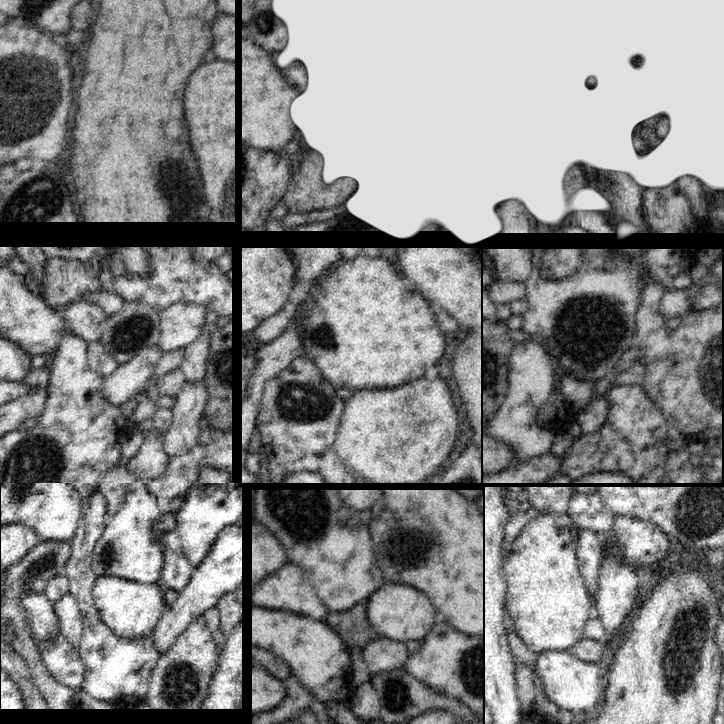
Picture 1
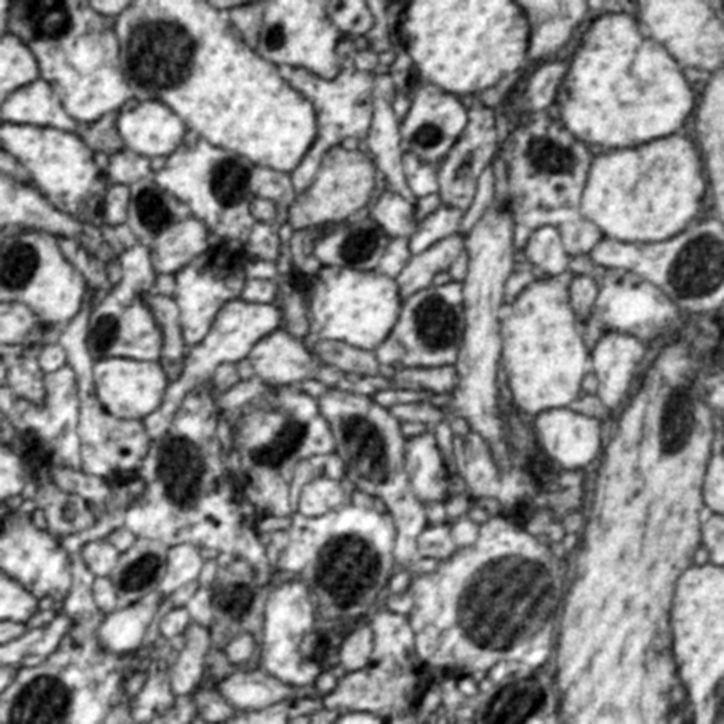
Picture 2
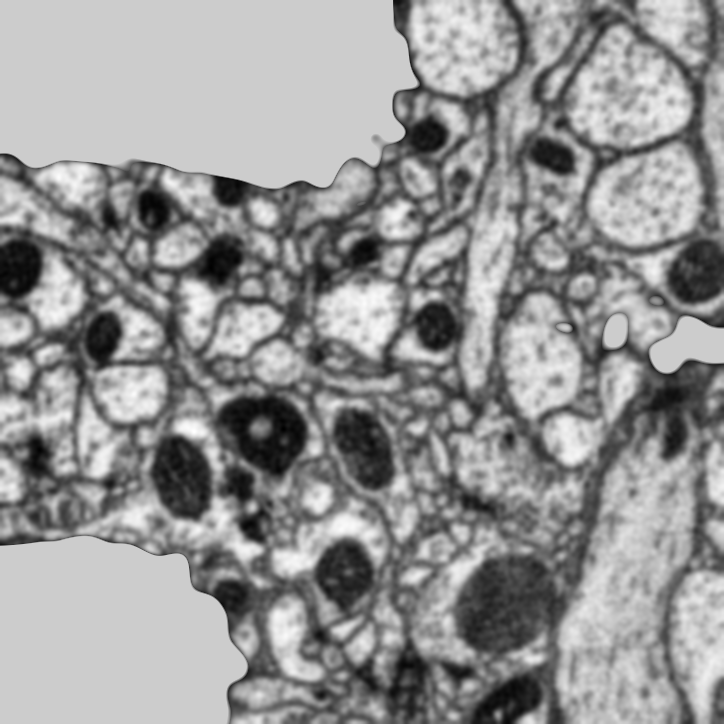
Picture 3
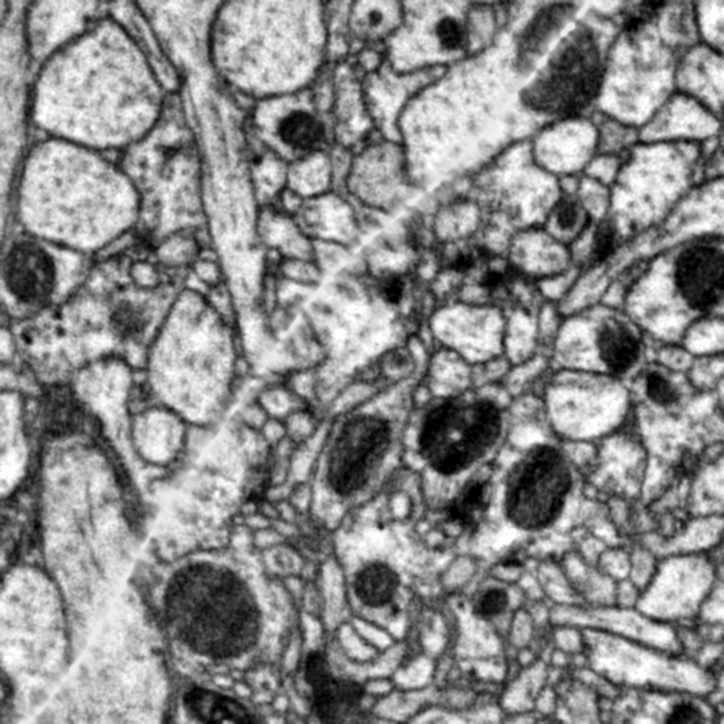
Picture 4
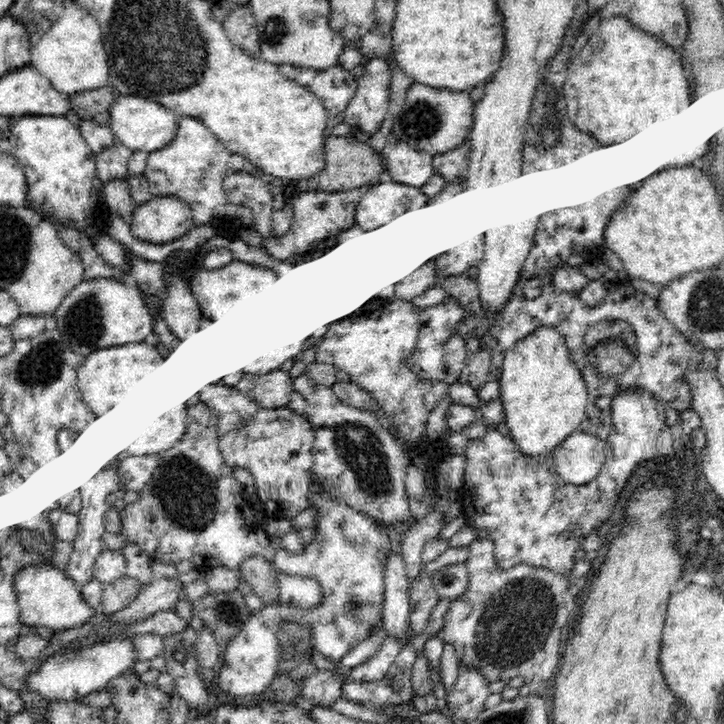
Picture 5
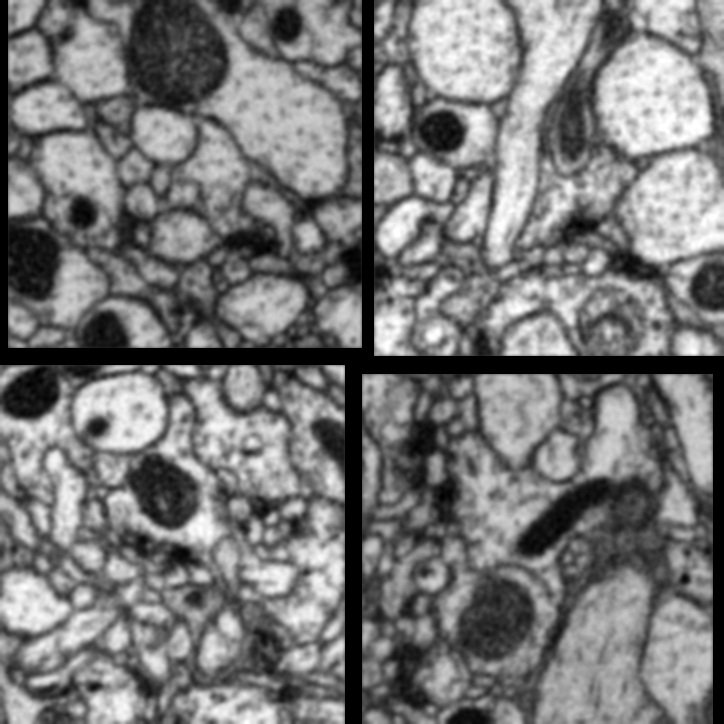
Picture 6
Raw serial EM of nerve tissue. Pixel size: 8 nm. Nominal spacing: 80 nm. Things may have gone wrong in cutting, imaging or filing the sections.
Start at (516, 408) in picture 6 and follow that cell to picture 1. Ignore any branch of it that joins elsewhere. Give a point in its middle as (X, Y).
(545, 596)

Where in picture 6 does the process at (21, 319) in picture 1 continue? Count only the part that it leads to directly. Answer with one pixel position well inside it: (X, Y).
(28, 606)

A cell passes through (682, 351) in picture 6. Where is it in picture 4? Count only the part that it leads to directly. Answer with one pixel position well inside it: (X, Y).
(0, 462)

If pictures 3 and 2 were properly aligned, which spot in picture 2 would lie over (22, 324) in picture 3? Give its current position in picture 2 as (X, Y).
(22, 324)

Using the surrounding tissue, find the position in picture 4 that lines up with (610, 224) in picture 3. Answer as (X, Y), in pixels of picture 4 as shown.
(118, 218)

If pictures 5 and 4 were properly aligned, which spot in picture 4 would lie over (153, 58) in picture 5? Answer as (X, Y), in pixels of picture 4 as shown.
(554, 81)

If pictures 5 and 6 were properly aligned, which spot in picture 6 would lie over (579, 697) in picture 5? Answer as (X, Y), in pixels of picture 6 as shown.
(563, 701)

